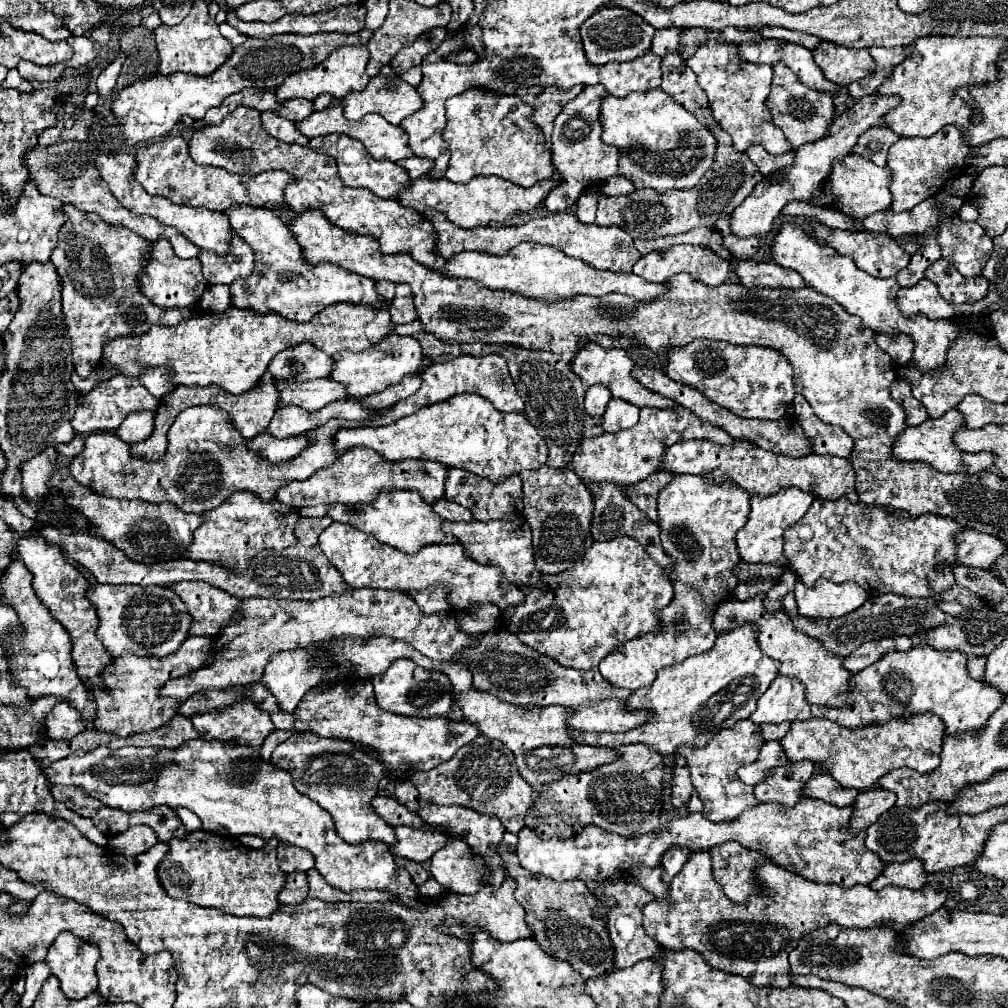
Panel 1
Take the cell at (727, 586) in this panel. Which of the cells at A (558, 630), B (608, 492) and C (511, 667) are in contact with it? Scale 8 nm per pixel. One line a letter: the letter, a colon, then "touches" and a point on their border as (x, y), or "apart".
A: touches (649, 632)
B: touches (664, 547)
C: touches (611, 682)

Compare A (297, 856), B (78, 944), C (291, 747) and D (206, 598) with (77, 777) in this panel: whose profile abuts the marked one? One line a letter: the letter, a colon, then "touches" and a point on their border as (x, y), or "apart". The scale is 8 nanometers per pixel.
A: touches (302, 848)
B: apart
C: touches (325, 809)
D: apart

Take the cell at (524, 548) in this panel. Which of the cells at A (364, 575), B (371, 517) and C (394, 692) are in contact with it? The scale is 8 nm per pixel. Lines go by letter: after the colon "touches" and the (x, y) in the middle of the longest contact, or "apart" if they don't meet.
A: touches (488, 564)
B: touches (449, 533)
C: apart

